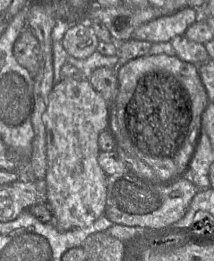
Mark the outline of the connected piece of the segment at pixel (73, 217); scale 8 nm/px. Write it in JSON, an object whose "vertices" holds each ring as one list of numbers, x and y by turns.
{"vertices":[[63,78,57,82,47,100,43,114,46,133,46,194,59,230,86,228,104,215,107,175,98,163,99,134,109,127,109,103,88,79]]}

